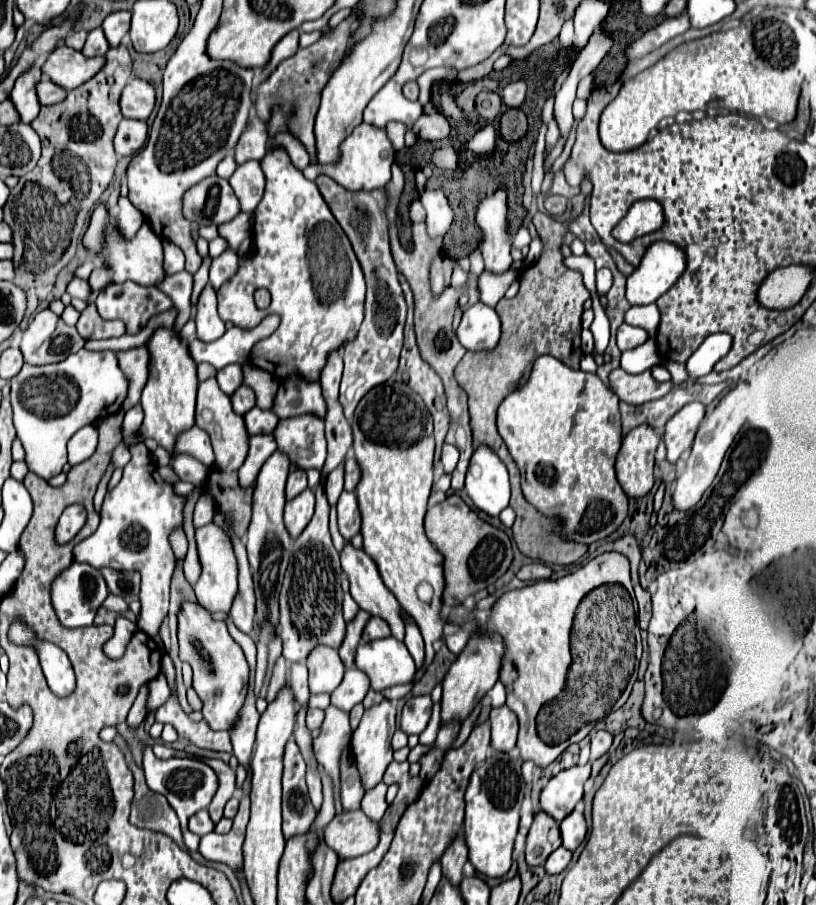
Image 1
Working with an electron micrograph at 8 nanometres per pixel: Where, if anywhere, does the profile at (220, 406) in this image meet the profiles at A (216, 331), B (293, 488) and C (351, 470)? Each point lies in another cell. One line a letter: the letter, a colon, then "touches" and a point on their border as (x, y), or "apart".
A: apart
B: apart
C: apart

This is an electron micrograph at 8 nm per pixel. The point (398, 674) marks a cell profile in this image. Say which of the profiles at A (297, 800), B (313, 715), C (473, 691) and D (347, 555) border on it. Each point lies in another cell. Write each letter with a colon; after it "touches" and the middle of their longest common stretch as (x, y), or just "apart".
A: apart
B: apart
C: apart
D: touches (397, 638)

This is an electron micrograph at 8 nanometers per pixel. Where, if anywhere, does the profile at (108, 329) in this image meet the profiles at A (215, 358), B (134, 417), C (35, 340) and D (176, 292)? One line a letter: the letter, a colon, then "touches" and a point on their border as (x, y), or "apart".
A: apart
B: apart
C: touches (79, 334)
D: apart

